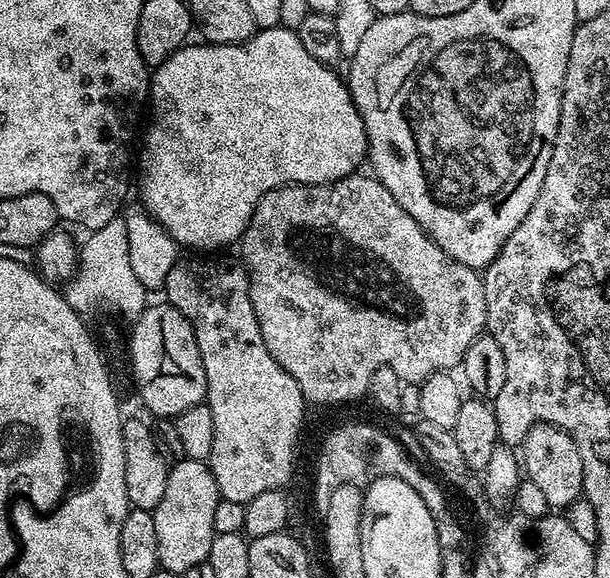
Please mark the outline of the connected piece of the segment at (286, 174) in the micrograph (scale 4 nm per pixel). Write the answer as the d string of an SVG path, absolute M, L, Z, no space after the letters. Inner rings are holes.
M276 26L267 31L255 30L254 36L246 40L244 43L233 43L232 45L224 45L223 43L208 43L205 41L197 41L198 43L191 42L189 45L183 45L176 53L172 53L172 57L168 57L160 66L153 68L150 75L150 93L148 96L149 102L154 103L154 120L150 123L150 128L146 131L146 144L142 147L142 172L137 172L136 175L136 191L142 194L141 206L148 212L150 218L154 222L159 223L165 231L167 231L179 248L186 249L186 247L195 247L195 252L210 253L213 247L226 247L229 243L237 244L242 238L244 229L248 225L248 221L252 217L252 213L256 209L256 205L260 201L260 197L264 197L264 193L268 193L277 187L285 187L292 183L335 183L337 179L343 179L345 175L355 174L359 170L358 167L363 166L364 160L367 158L368 152L366 149L366 130L364 129L364 121L360 117L360 113L356 109L356 105L350 96L349 86L337 74L339 73L333 67L325 67L320 61L316 61L312 57L312 53L308 53L308 49L304 49L304 45L300 45L300 37L297 31L289 31L287 27Z

